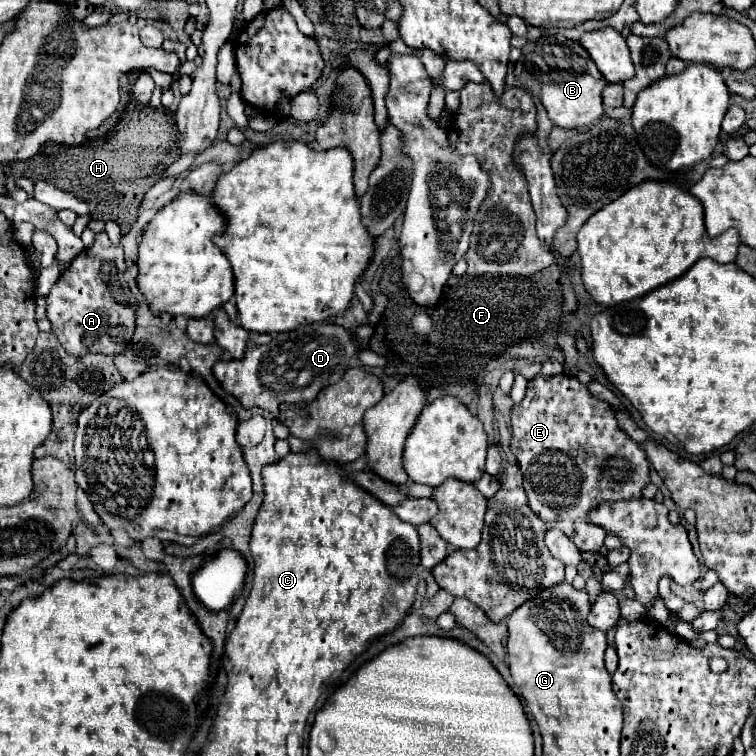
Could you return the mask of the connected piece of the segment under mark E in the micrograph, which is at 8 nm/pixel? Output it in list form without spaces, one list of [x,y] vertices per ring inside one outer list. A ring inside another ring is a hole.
[[[534,375],[528,381],[526,397],[512,409],[512,453],[524,475],[524,489],[532,511],[548,525],[566,533],[566,537],[582,553],[598,553],[608,531],[586,521],[586,513],[600,501],[608,499],[640,499],[642,489],[650,483],[650,463],[644,449],[630,439],[618,425],[618,417],[610,403],[596,399],[586,385],[570,375]]]

